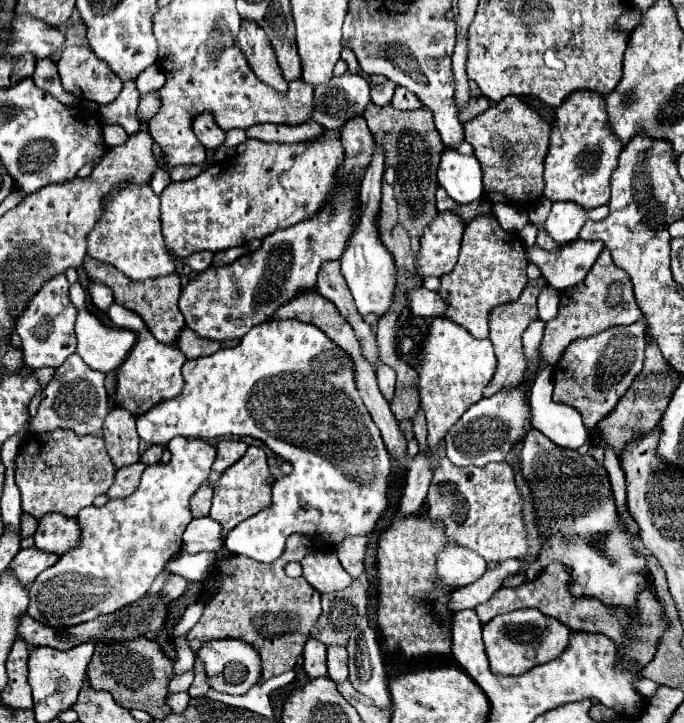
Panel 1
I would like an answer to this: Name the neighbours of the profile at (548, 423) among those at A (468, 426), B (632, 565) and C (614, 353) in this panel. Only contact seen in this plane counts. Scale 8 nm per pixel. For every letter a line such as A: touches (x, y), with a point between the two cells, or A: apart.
A: touches (529, 407)
B: touches (550, 439)
C: touches (566, 403)

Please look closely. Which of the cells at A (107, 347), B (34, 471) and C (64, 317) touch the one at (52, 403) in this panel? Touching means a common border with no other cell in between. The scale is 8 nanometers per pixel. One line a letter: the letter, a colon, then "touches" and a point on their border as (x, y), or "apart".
A: touches (88, 364)
B: touches (67, 429)
C: touches (64, 361)

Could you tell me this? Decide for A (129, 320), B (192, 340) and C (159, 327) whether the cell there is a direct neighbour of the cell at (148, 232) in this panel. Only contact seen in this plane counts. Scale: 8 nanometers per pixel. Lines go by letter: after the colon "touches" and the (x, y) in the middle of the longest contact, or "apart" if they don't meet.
A: apart
B: apart
C: touches (125, 274)

